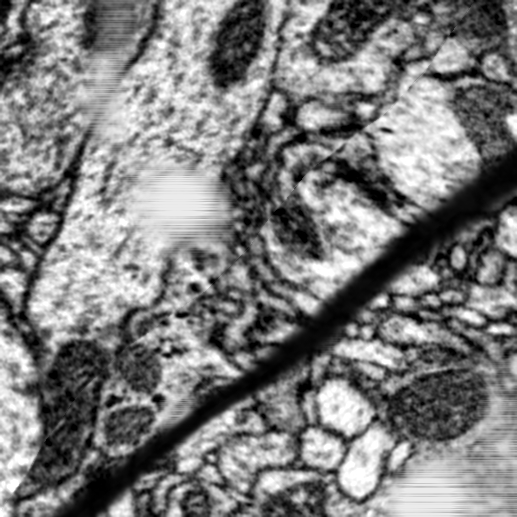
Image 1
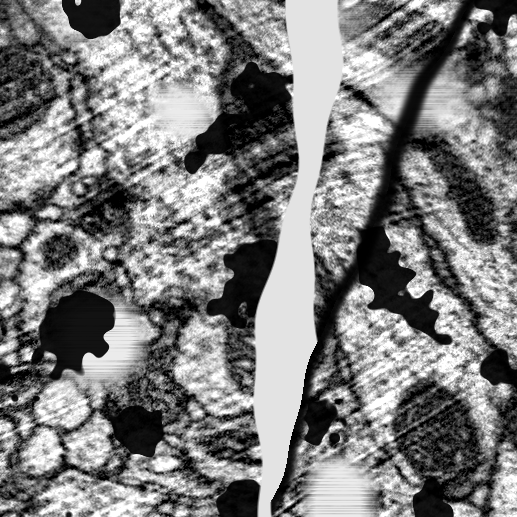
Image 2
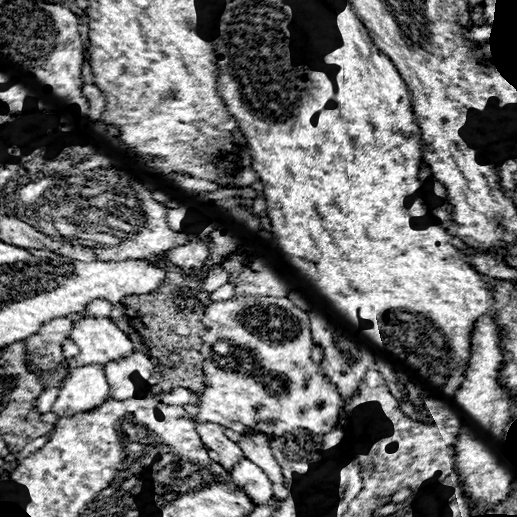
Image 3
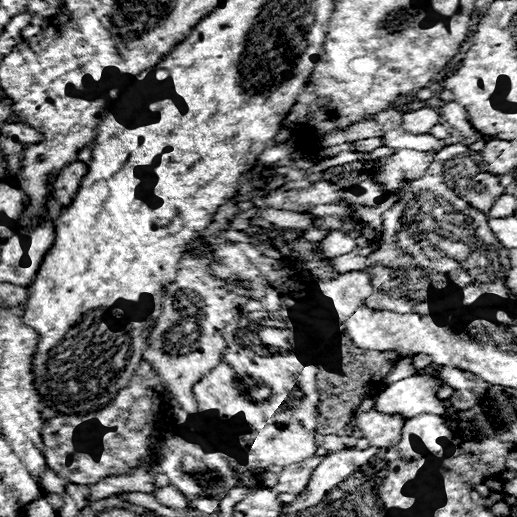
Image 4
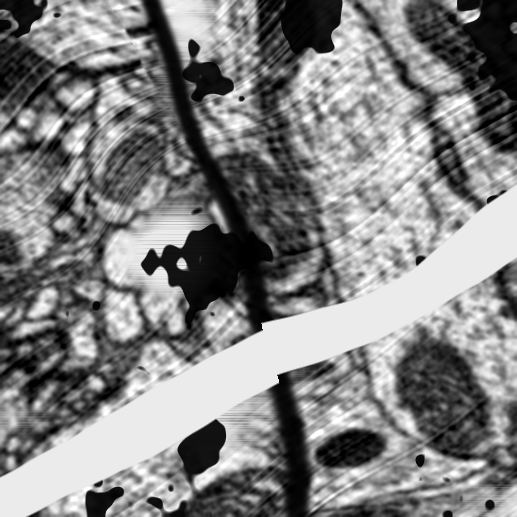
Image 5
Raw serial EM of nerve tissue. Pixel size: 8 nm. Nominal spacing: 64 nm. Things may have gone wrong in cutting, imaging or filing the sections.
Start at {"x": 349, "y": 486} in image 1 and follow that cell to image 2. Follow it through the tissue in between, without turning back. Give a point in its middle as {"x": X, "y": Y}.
{"x": 42, "y": 456}

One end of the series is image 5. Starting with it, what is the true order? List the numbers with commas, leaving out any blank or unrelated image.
5, 2, 3, 4, 1

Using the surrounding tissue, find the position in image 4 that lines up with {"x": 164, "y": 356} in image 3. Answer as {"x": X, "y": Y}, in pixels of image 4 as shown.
{"x": 348, "y": 405}

